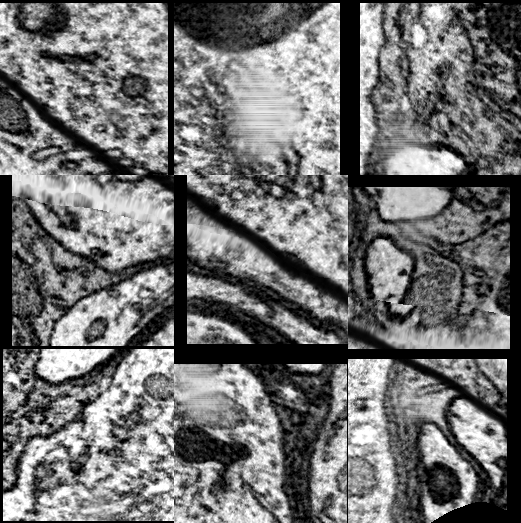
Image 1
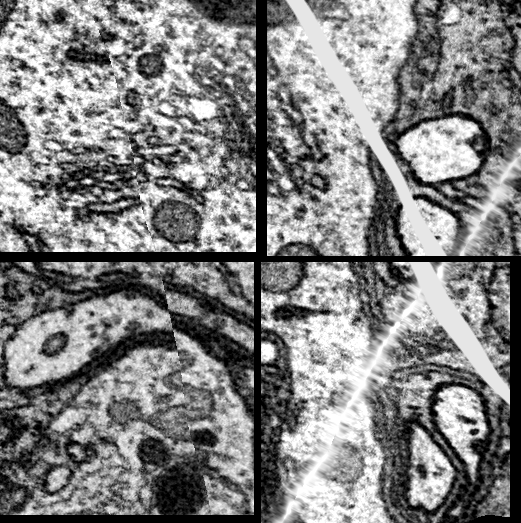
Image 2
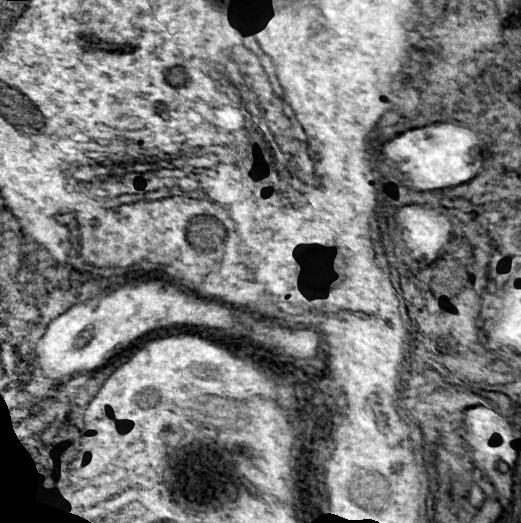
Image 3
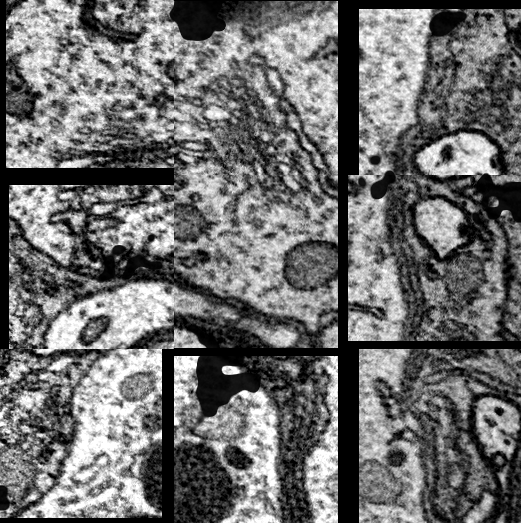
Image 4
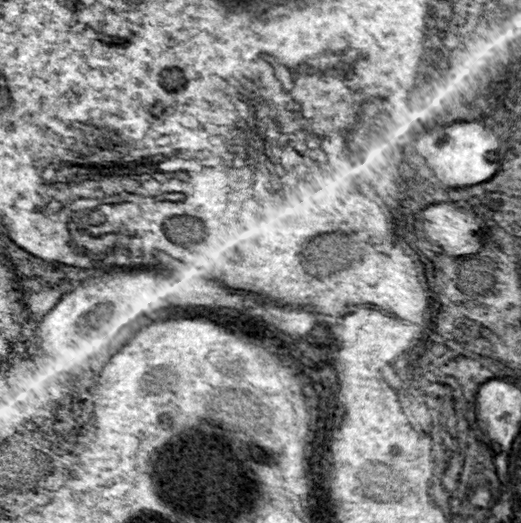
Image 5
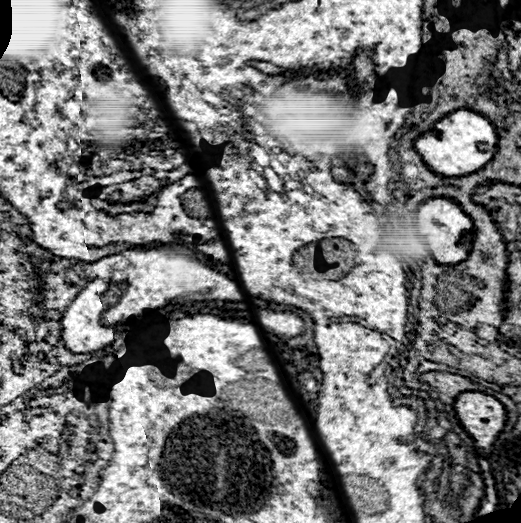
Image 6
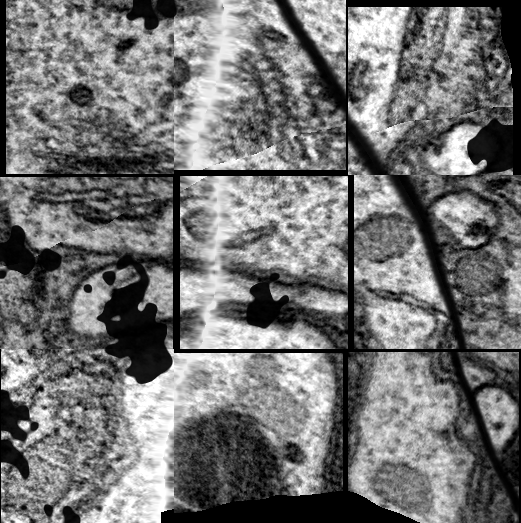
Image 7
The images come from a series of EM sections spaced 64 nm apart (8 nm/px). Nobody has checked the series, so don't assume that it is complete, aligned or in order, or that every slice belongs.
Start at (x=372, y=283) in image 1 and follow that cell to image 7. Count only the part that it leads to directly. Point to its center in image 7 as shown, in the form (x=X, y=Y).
(x=472, y=221)

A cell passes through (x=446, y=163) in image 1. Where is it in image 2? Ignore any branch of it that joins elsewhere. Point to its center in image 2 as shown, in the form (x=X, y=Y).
(x=440, y=150)

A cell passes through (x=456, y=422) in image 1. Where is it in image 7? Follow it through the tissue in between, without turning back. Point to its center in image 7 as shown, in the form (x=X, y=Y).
(x=499, y=416)

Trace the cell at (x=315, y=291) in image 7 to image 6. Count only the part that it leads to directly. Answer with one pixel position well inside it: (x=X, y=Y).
(x=149, y=280)

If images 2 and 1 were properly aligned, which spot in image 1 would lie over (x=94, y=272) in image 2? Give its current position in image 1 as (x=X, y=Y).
(x=138, y=243)

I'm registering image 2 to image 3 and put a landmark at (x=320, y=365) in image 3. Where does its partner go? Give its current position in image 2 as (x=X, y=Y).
(x=282, y=365)

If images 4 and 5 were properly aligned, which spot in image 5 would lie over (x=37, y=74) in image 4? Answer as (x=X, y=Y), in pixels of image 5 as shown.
(x=25, y=78)

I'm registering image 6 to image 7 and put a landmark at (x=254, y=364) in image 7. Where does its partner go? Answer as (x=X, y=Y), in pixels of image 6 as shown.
(x=251, y=358)

